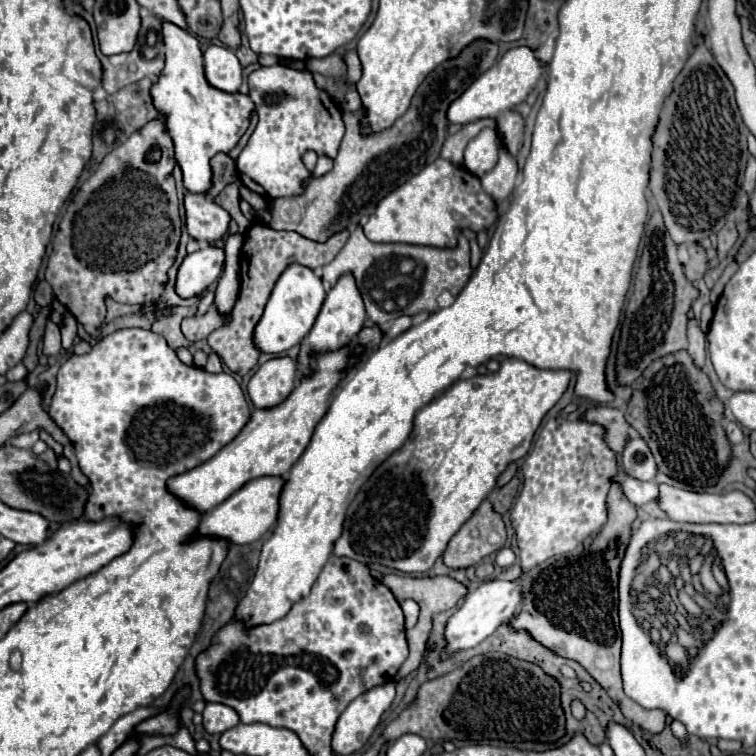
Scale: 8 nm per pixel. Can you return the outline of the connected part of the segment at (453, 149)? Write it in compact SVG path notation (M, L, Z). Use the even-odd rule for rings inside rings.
M486 118L486 120L478 120L474 124L466 124L462 126L458 132L450 134L442 146L440 156L446 160L454 160L454 164L462 164L464 162L464 150L466 144L482 130L482 128L494 128L494 120Z

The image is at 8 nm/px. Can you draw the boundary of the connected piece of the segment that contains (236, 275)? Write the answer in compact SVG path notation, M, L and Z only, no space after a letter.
M230 234L226 238L226 266L224 266L224 274L218 280L216 286L216 300L214 304L218 306L218 310L222 314L230 314L232 306L238 298L238 290L240 290L240 250L242 250L242 242L240 242L240 234Z

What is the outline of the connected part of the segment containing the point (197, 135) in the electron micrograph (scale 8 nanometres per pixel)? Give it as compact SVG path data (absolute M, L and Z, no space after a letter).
M164 22L162 34L166 46L166 66L160 80L152 86L152 100L160 114L166 112L166 126L176 148L176 162L180 164L184 174L184 188L192 194L208 194L210 198L216 198L224 190L224 186L238 180L236 162L224 152L230 152L246 132L254 102L244 94L230 96L228 92L218 92L216 88L210 88L210 84L206 84L206 76L202 72L202 52L194 34L170 22Z

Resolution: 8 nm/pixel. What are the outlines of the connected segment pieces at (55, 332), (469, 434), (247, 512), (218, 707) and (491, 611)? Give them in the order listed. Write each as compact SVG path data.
M54 322L46 324L46 332L44 332L44 354L58 354L62 350L60 344L60 328Z
M504 358L496 374L478 374L454 382L418 412L406 444L390 454L356 494L346 512L344 532L334 546L334 554L408 574L430 570L446 550L450 538L496 488L496 480L508 464L528 454L534 432L546 412L566 392L570 376L570 370L540 370L524 360Z
M264 476L258 480L250 480L238 492L234 492L228 500L224 500L218 508L208 512L196 530L194 538L214 538L228 540L230 544L250 544L262 538L270 526L274 526L274 512L278 512L278 492L282 490L282 478Z
M212 702L206 704L202 716L204 716L202 724L208 734L222 734L240 722L234 708L224 706L224 704L212 704Z
M522 576L516 580L490 580L490 582L482 582L476 590L472 590L466 596L464 606L448 618L446 636L444 636L448 642L448 648L442 652L442 658L450 656L452 652L456 652L460 648L478 646L482 640L486 640L490 634L494 634L502 624L506 624L514 616L518 606L522 604L520 582L522 582Z

